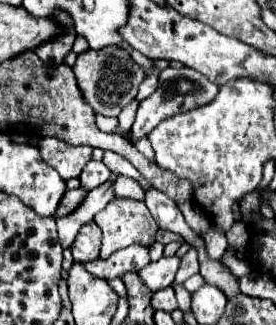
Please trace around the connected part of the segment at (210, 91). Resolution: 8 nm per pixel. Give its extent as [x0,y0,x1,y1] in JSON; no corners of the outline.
[130,67,218,143]

